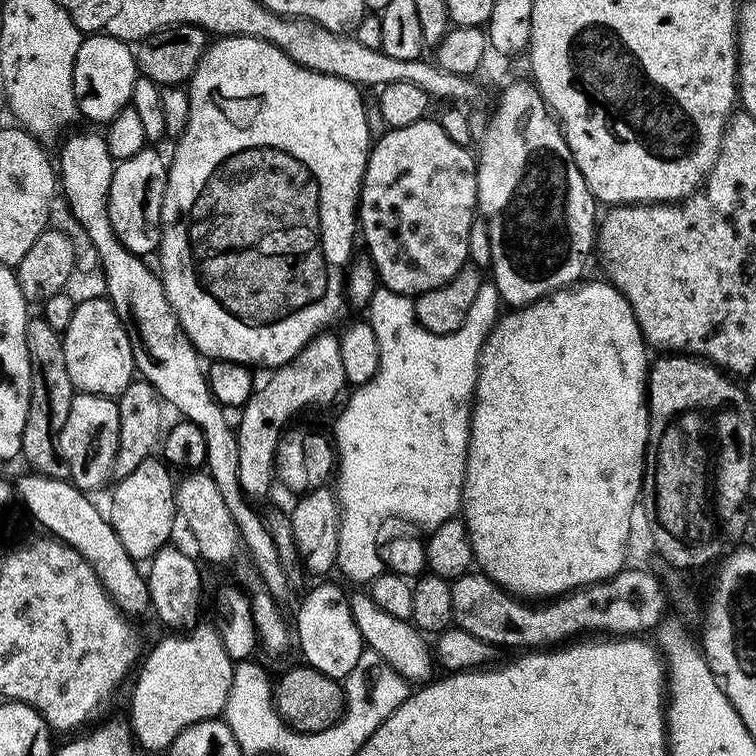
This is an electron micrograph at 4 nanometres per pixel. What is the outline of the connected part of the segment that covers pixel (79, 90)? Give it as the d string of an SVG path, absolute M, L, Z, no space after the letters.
M103 34L85 35L74 62L77 113L100 124L96 126L107 125L121 110L129 107L137 75L133 49L125 41Z

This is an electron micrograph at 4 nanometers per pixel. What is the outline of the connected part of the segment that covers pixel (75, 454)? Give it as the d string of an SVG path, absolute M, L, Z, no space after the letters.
M89 392L75 393L70 402L70 414L66 414L66 426L62 426L62 434L60 435L60 453L65 462L68 463L68 474L73 484L85 494L92 494L95 488L100 488L108 480L108 475L113 475L116 467L116 455L120 449L120 406L113 398L102 395L92 395Z

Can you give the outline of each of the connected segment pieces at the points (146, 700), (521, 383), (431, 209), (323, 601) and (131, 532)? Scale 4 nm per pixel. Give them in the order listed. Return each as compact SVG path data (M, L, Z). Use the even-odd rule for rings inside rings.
M197 623L187 634L168 634L152 648L148 657L143 657L138 671L135 673L136 685L132 688L132 720L130 727L135 743L140 744L148 752L160 752L172 747L174 738L182 734L192 724L200 720L215 720L223 713L226 698L230 694L230 682L234 662L229 658L220 637L220 629L215 623Z
M600 280L593 284L577 282L551 292L543 300L536 300L525 308L505 311L480 351L480 369L472 401L472 433L468 436L468 461L464 471L462 519L470 534L475 567L513 596L529 602L544 602L573 588L609 580L626 567L624 559L628 556L628 539L632 536L632 507L640 496L640 479L646 476L644 451L650 448L646 407L650 355L628 299L613 284Z
M425 118L419 120L418 122L410 122L410 126L398 126L397 128L388 128L385 131L385 136L381 138L380 141L373 143L371 145L368 154L368 164L364 168L364 180L360 183L360 199L358 201L358 228L362 233L362 240L364 236L364 244L368 247L368 252L366 252L367 259L371 260L373 266L376 268L376 279L379 281L383 287L388 288L394 294L399 296L406 296L409 298L415 298L422 295L426 290L438 290L438 286L446 286L446 282L450 282L458 274L458 270L462 270L469 263L468 258L468 247L470 246L470 226L478 219L478 205L476 202L476 162L477 157L475 155L471 156L471 151L468 148L463 148L458 146L458 142L454 142L446 134L446 130L442 130L439 119L436 118Z
M316 582L305 594L296 612L296 624L294 620L294 640L300 643L303 663L307 667L343 682L350 670L358 666L358 658L362 658L366 645L358 630L358 622L354 622L349 593L344 593L336 584L324 583L328 582Z
M146 459L134 466L134 470L123 473L112 492L112 509L107 509L106 515L122 546L126 546L137 562L151 561L158 549L171 541L168 539L172 536L172 527L178 524L174 479L168 471L169 465L163 459Z

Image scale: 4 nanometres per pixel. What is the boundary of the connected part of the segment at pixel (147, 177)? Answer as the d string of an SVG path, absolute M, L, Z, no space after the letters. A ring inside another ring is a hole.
M146 146L134 158L126 158L116 164L108 195L108 217L114 234L133 254L141 258L155 253L160 246L160 223L162 202L168 181L168 164L155 152L155 147Z

